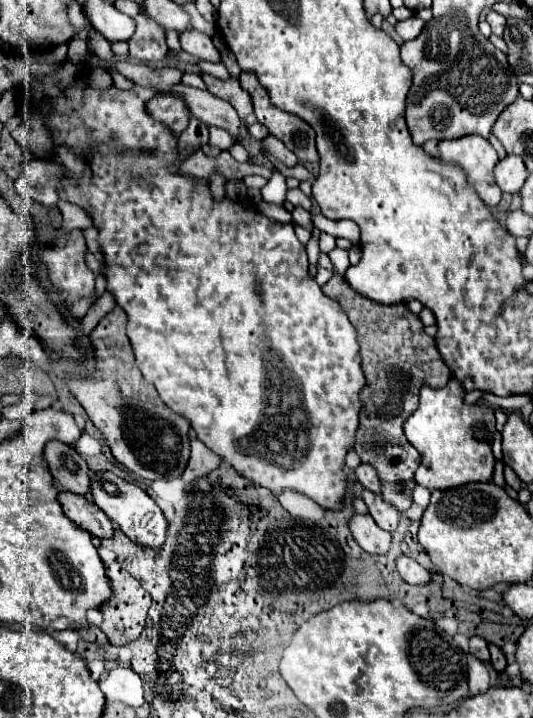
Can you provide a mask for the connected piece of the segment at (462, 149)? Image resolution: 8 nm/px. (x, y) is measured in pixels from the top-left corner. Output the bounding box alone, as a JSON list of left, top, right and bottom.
[438,135,500,207]

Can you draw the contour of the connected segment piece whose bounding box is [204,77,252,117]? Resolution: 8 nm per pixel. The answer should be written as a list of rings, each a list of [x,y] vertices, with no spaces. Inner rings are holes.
[[[204,77],[204,81],[208,83],[208,91],[218,97],[218,99],[224,99],[228,101],[236,113],[240,117],[248,117],[250,115],[250,95],[240,87],[238,79],[234,81],[220,81],[216,77]]]

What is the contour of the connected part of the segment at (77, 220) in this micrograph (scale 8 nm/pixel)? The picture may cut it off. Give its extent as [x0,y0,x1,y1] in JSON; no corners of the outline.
[58,201,94,229]

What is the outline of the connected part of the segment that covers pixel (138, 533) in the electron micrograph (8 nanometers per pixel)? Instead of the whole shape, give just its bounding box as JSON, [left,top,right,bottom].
[90,471,166,547]

